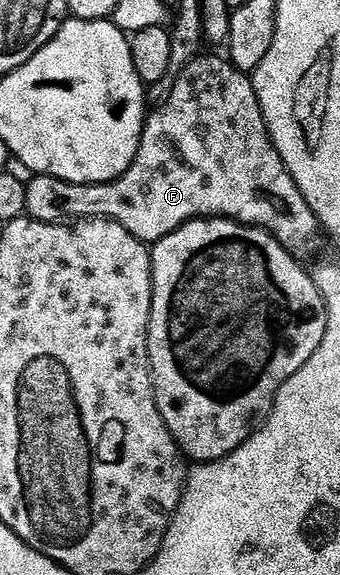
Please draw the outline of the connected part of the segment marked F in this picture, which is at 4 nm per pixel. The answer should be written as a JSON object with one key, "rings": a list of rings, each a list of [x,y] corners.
{"rings":[[[197,56],[179,70],[180,78],[168,102],[147,114],[132,166],[117,181],[107,181],[105,185],[75,185],[57,177],[33,176],[24,189],[27,216],[51,225],[61,224],[65,219],[117,221],[130,235],[145,243],[160,241],[190,221],[227,219],[264,230],[297,259],[314,256],[322,241],[321,225],[271,141],[251,76],[233,67],[231,60],[223,56],[204,56]]]}

